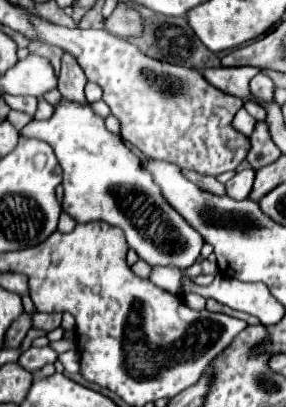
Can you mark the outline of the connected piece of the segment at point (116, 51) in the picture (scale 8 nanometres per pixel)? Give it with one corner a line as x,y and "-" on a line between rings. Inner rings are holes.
33,17
33,25
37,25
43,43
57,45
77,59
87,79
103,89
103,101
109,105
111,113
121,121
121,137
131,141
151,159
167,161
181,169
191,169
201,175
213,175
213,177
225,171
233,171
241,161
245,161
245,153
249,151
249,139
241,133
235,133
235,129
231,127
233,115
241,109
243,101
207,83
207,79
201,77
197,69
183,65
169,65
165,61
145,57
129,41
119,39
105,31
79,29
79,27
67,29
39,17

